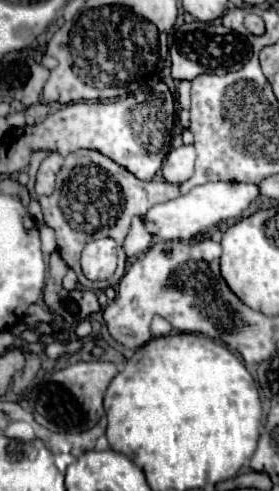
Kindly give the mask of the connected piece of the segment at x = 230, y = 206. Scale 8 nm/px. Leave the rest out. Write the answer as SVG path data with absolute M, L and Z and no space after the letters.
M207 182L203 186L195 186L185 196L169 200L165 204L155 204L145 218L145 226L149 232L163 240L191 240L193 236L221 224L227 220L237 220L241 214L259 198L259 186L251 182Z

